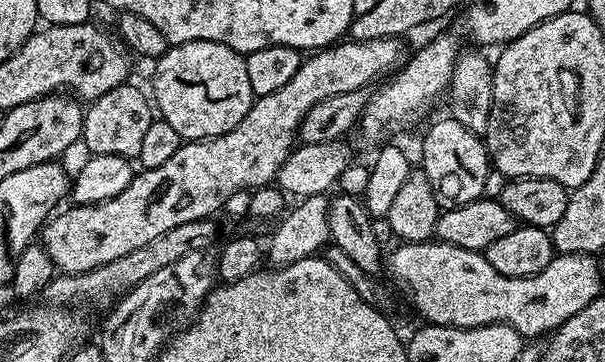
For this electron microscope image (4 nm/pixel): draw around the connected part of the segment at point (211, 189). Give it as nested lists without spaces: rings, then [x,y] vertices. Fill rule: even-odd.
[[[383,37],[369,41],[348,39],[305,56],[298,67],[298,75],[294,75],[294,79],[290,79],[286,87],[274,91],[274,95],[255,98],[242,123],[238,123],[238,127],[234,127],[226,135],[209,137],[207,141],[189,141],[181,144],[171,159],[166,159],[166,163],[162,163],[162,167],[137,172],[130,187],[126,187],[126,191],[122,191],[122,195],[114,199],[106,199],[93,205],[72,205],[65,213],[57,212],[49,217],[42,226],[42,237],[44,235],[42,244],[47,249],[50,259],[61,274],[90,272],[114,259],[122,259],[122,255],[130,255],[130,251],[150,243],[150,239],[158,239],[158,235],[166,235],[166,231],[170,231],[170,227],[178,227],[178,223],[190,223],[203,217],[211,218],[216,215],[212,213],[216,212],[219,214],[230,195],[234,195],[239,189],[251,191],[259,189],[262,185],[273,184],[278,171],[297,144],[300,124],[306,111],[310,111],[314,103],[322,103],[322,99],[330,99],[346,91],[363,89],[371,86],[370,83],[375,77],[388,72],[391,74],[405,56],[400,44],[402,41],[398,37]]]

